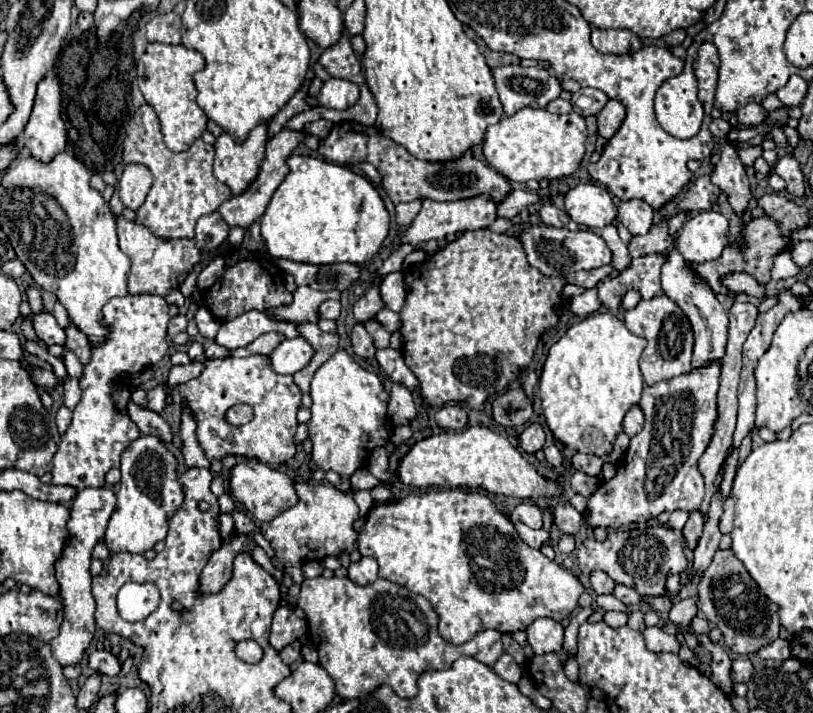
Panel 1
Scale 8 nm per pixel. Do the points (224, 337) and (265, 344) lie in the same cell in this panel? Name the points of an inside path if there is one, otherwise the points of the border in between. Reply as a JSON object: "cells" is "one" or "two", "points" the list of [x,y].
{"cells":"two","points":[[229,351],[233,351],[238,347],[245,347],[252,343],[254,339],[260,337],[260,335],[270,331],[282,333],[285,338]]}

